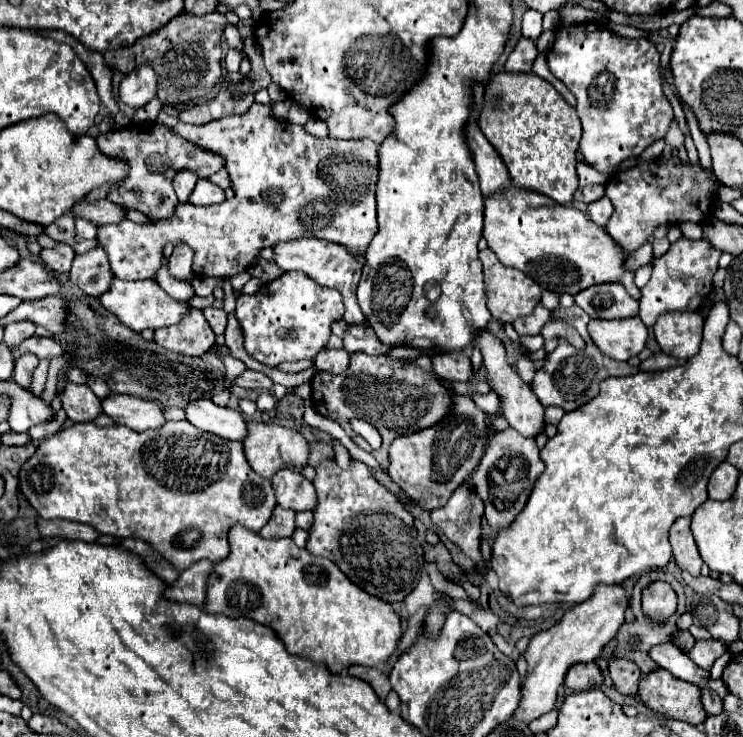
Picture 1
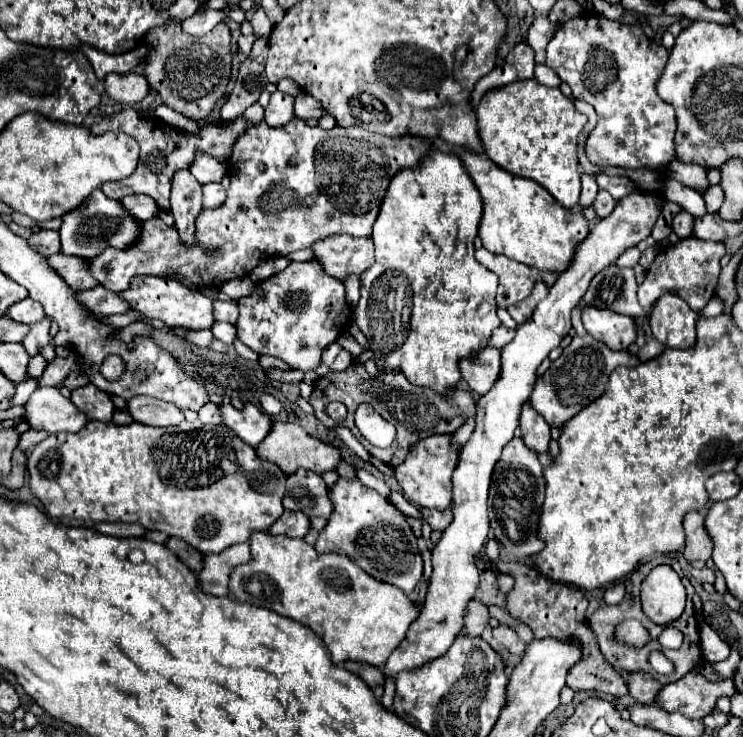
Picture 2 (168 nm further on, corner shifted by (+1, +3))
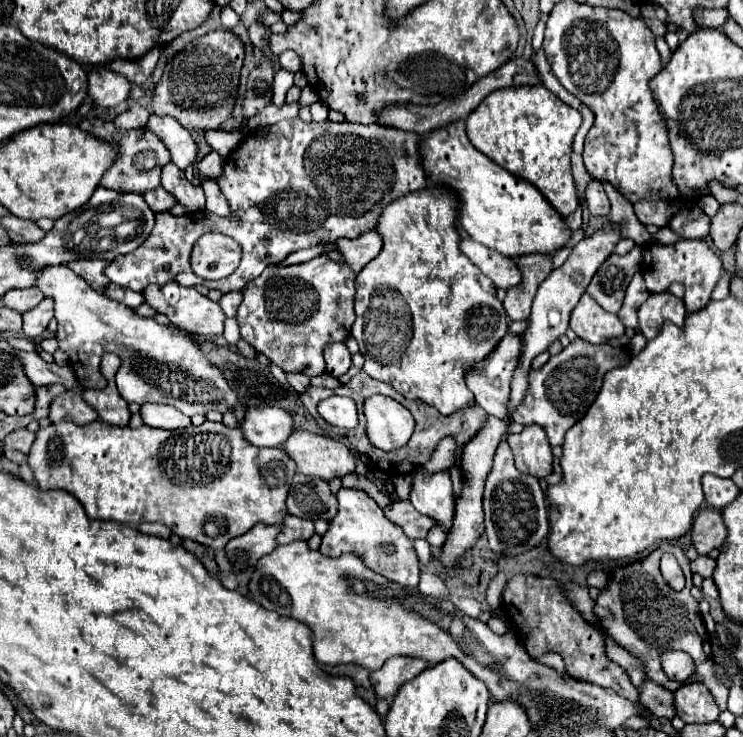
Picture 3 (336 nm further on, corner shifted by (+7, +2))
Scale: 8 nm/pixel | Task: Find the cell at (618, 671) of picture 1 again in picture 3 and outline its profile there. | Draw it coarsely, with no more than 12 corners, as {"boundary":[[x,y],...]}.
{"boundary":[[658,683],[640,687],[640,701],[656,717],[676,717],[674,693]]}

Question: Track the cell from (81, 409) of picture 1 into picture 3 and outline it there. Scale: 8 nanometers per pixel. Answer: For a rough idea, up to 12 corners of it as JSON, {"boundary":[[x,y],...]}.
{"boundary":[[114,383],[100,391],[84,389],[82,397],[102,421],[128,425],[128,403]]}

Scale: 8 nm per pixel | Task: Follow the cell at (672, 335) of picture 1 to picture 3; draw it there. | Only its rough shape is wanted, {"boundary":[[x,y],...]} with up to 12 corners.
{"boundary":[[652,293],[638,309],[646,339],[664,321],[682,327],[684,301],[672,293]]}

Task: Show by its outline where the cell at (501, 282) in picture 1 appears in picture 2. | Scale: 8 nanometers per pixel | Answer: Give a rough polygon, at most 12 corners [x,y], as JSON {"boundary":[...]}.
{"boundary":[[476,250],[476,260],[498,274],[498,308],[530,296],[534,270],[516,260]]}

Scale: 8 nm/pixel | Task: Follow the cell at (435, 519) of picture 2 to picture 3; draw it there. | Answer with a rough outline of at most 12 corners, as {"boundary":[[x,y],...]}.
{"boundary":[[394,501],[384,515],[410,539],[422,539],[434,519],[410,501]]}

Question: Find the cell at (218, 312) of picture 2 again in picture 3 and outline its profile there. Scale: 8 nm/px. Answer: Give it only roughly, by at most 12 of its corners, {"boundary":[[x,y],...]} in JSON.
{"boundary":[[242,291],[224,293],[218,301],[226,317],[234,317]]}

